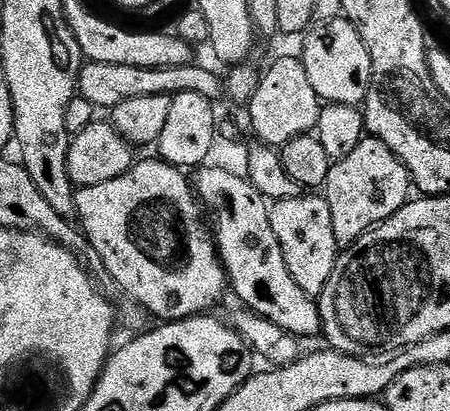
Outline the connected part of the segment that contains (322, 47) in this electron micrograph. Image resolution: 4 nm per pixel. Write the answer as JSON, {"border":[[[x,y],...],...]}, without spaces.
{"border":[[[346,17],[338,18],[312,29],[305,41],[301,57],[305,72],[309,72],[309,84],[313,84],[313,92],[317,92],[319,99],[327,104],[356,107],[366,103],[371,90],[371,53],[354,24]]]}

